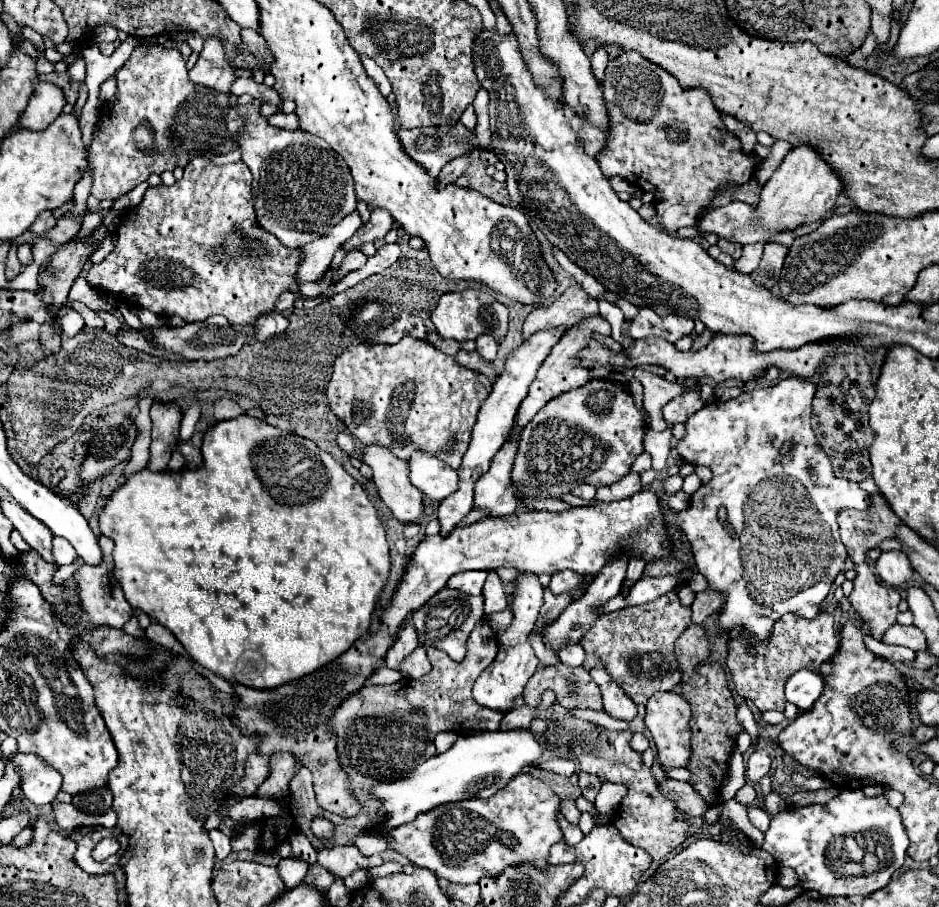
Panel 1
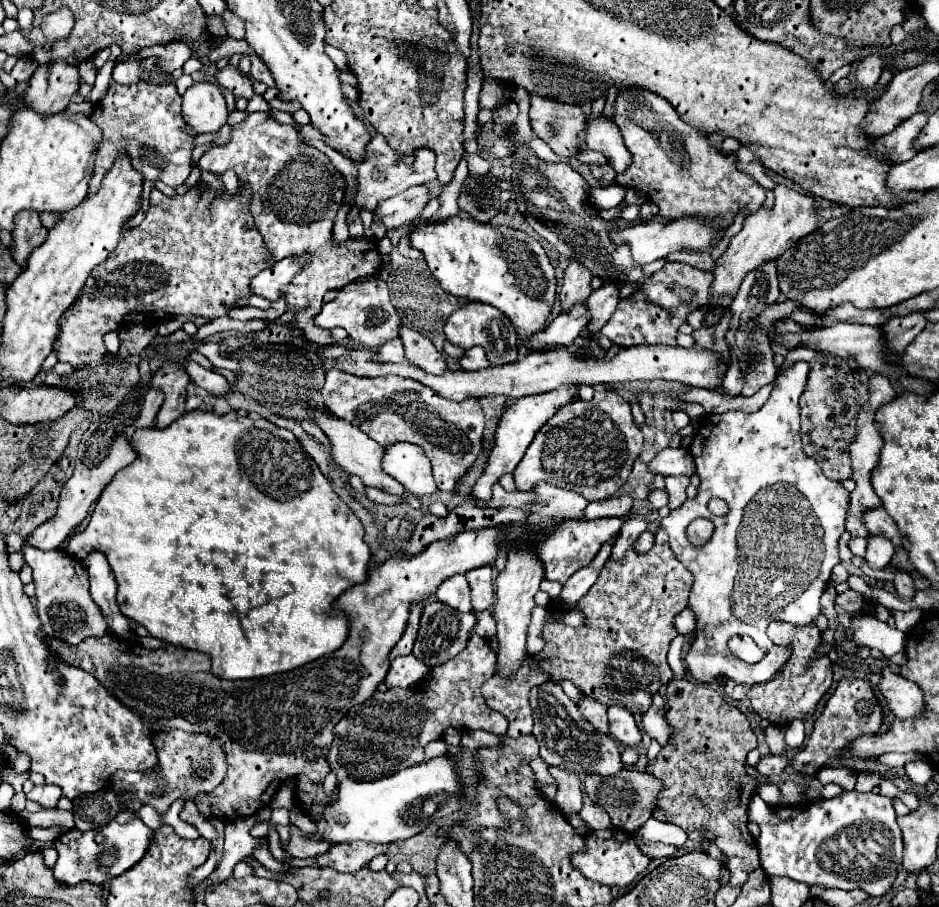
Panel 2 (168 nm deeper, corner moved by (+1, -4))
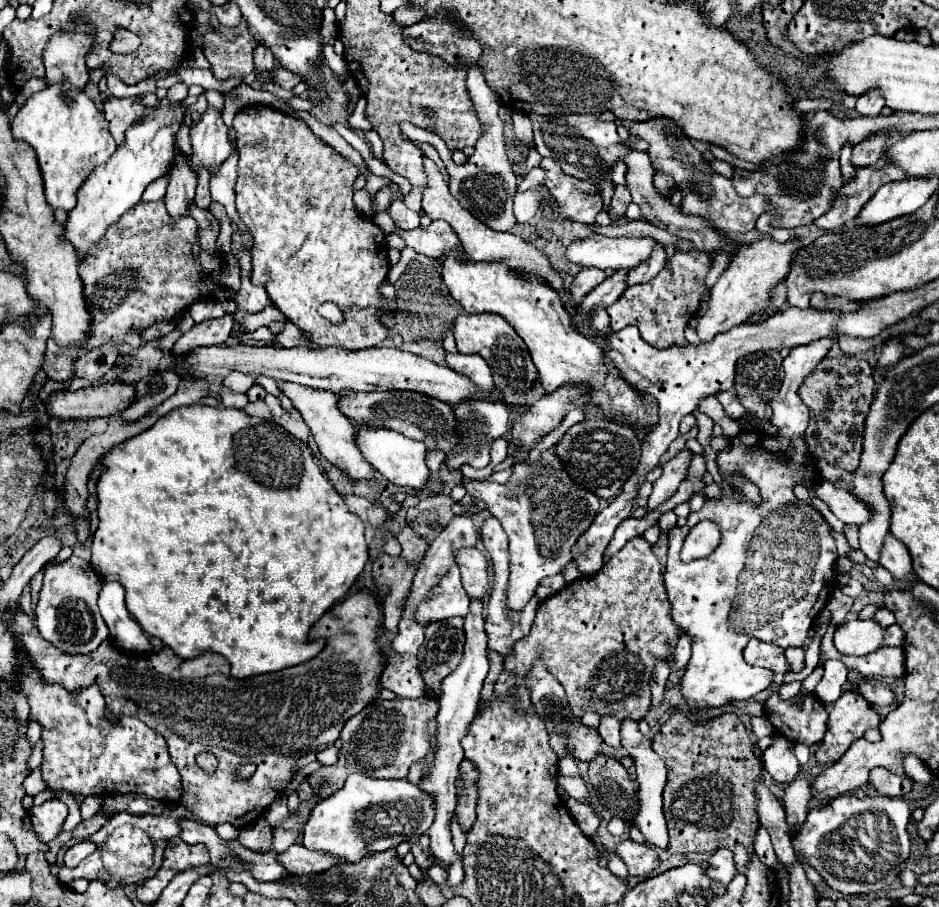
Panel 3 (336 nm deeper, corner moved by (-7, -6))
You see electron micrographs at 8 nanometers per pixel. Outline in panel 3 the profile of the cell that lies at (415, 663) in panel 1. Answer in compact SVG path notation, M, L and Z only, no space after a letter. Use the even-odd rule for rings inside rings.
M393 654L381 672L379 684L399 698L421 698L425 694L425 682L417 670L417 658L413 654Z

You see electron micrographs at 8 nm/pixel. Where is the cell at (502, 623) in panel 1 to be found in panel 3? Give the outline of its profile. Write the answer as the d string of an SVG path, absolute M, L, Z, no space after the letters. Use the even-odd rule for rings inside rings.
M471 600L469 606L469 614L465 616L465 652L463 652L463 660L457 666L457 670L453 670L441 684L443 692L439 698L439 714L437 714L437 736L435 736L435 752L433 752L433 762L427 770L427 776L421 778L421 782L417 786L421 786L421 790L425 790L427 794L435 796L435 820L433 826L427 830L429 838L431 838L431 852L451 864L451 868L447 870L449 874L449 884L457 886L463 882L463 864L453 848L451 842L451 818L453 818L453 810L457 806L457 794L455 794L455 780L459 774L459 764L463 760L463 748L461 748L461 738L467 734L469 722L473 720L475 712L477 712L477 702L479 702L479 692L483 686L483 680L489 672L489 662L487 662L487 634L485 634L485 618L483 618L483 602L481 600Z

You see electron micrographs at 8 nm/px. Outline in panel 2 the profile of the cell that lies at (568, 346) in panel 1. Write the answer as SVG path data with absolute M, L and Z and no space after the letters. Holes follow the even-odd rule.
M603 284L601 288L593 290L587 300L587 308L591 312L587 332L593 332L593 336L597 336L597 344L601 344L601 348L611 348L611 340L601 336L601 328L609 320L609 316L615 312L617 302L619 302L617 284Z

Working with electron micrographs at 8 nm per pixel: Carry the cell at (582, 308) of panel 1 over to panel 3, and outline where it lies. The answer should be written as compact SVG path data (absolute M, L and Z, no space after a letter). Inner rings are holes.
M583 268L571 282L571 298L575 304L581 302L581 298L585 298L585 294L589 294L589 290L593 290L595 286L599 286L605 280L605 272L599 268Z

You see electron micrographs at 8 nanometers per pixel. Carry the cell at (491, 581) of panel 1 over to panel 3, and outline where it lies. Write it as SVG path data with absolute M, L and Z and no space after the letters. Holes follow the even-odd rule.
M477 548L459 550L457 566L461 570L463 588L471 598L483 598L489 592L489 564Z

